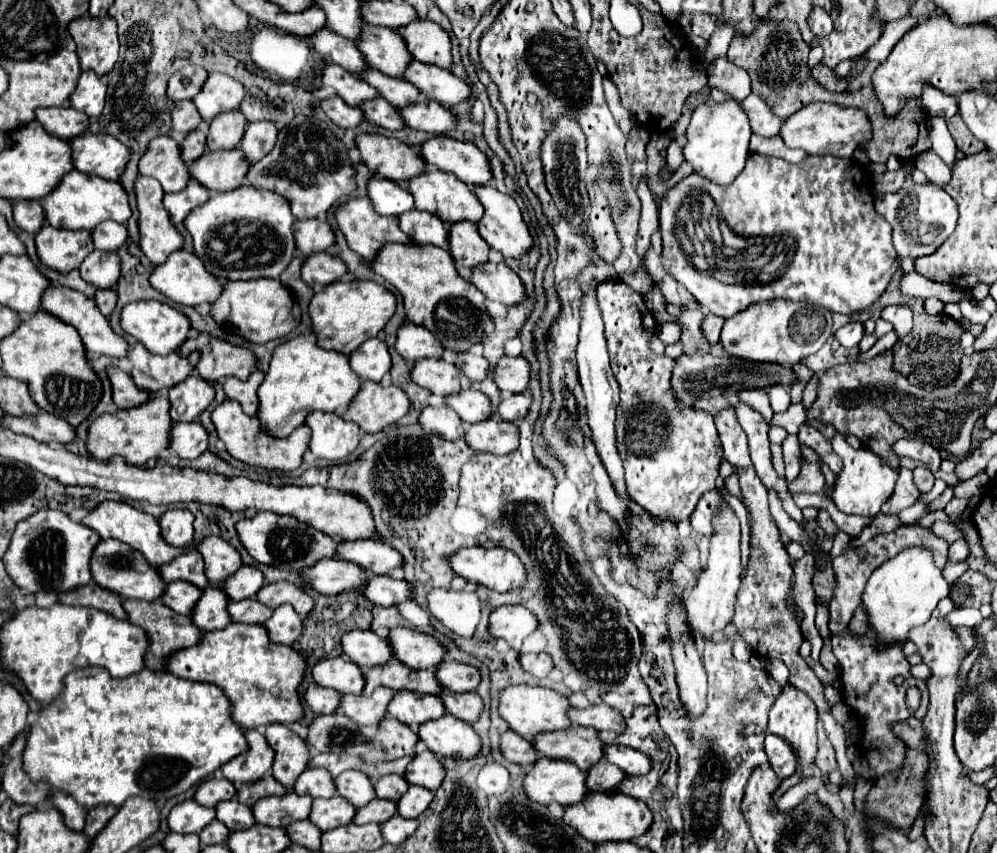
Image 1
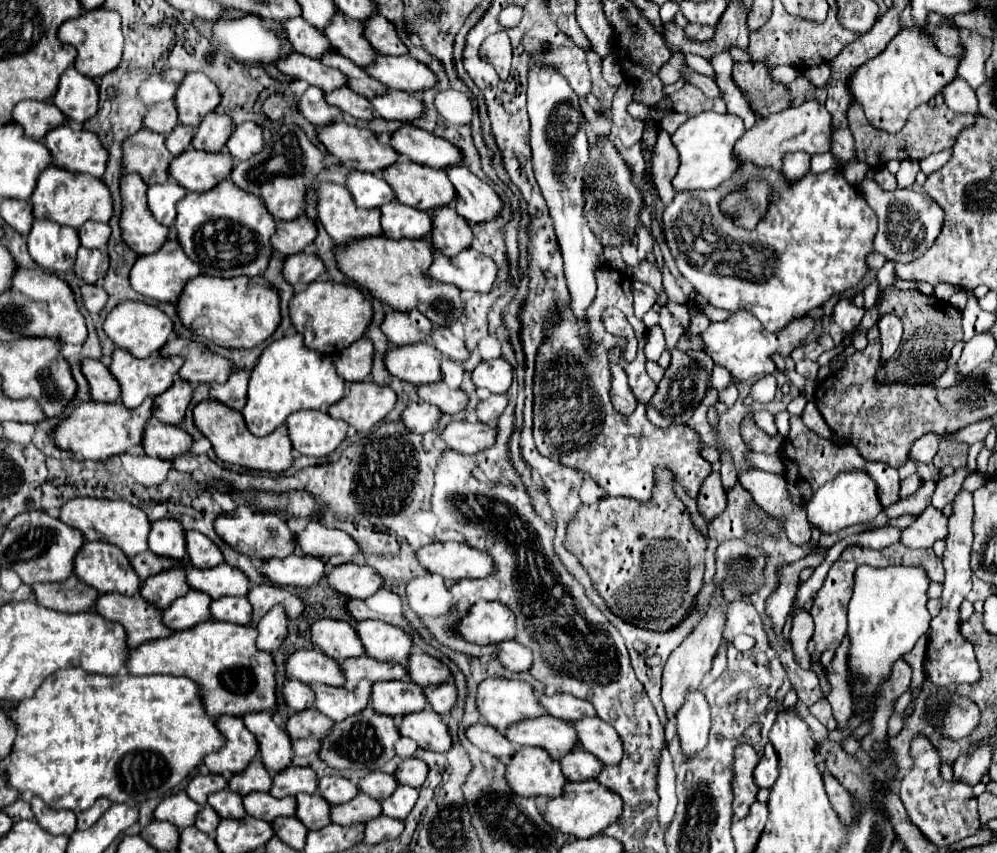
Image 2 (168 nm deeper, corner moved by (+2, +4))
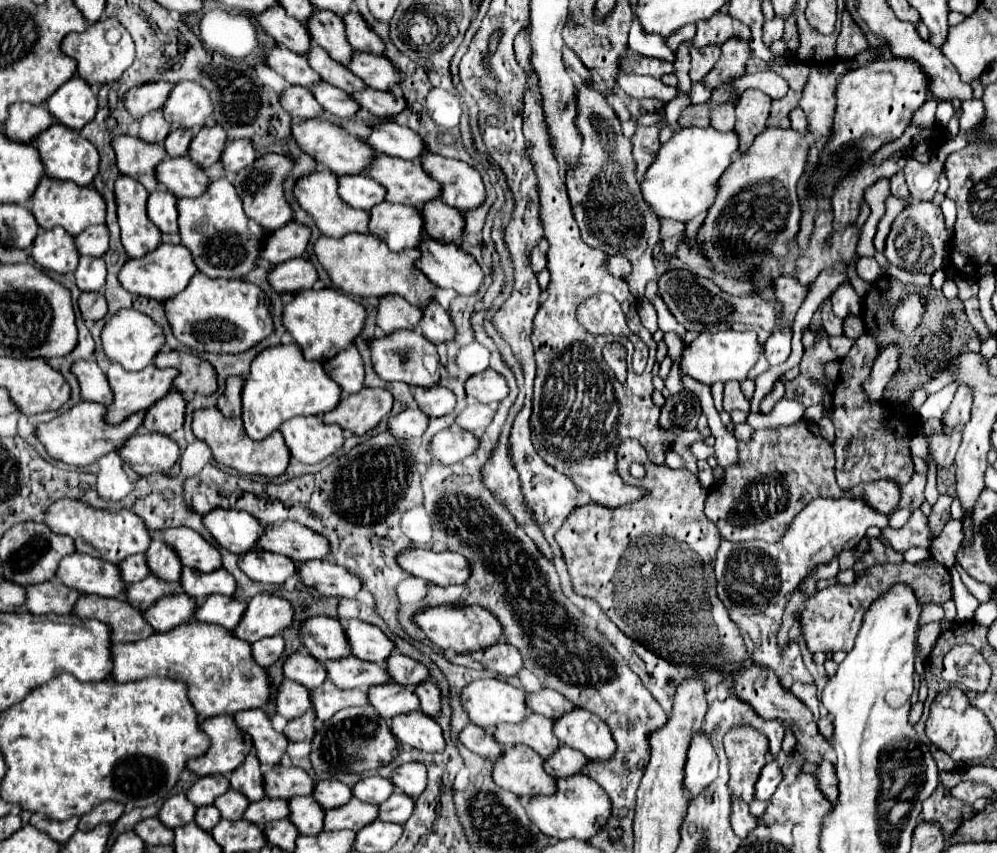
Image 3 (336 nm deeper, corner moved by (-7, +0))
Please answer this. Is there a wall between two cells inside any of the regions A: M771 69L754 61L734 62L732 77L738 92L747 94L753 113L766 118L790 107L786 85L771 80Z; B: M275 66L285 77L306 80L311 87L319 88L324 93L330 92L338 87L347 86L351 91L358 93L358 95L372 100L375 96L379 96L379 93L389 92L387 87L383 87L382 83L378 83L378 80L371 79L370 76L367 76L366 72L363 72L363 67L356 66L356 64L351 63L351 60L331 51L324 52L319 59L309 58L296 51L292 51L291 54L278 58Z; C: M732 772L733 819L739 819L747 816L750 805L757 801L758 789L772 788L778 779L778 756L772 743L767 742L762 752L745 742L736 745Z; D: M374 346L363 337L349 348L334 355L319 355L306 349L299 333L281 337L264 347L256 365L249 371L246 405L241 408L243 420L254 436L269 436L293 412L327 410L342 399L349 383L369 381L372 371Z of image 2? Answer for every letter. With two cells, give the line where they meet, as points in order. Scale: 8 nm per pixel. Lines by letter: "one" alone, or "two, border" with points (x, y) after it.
A: one
B: two, border (318, 59), (327, 66), (337, 69), (345, 78), (346, 85)
C: two, border (762, 752), (753, 770), (752, 779), (758, 788)
D: two, border (331, 355), (330, 358), (334, 371), (347, 384)

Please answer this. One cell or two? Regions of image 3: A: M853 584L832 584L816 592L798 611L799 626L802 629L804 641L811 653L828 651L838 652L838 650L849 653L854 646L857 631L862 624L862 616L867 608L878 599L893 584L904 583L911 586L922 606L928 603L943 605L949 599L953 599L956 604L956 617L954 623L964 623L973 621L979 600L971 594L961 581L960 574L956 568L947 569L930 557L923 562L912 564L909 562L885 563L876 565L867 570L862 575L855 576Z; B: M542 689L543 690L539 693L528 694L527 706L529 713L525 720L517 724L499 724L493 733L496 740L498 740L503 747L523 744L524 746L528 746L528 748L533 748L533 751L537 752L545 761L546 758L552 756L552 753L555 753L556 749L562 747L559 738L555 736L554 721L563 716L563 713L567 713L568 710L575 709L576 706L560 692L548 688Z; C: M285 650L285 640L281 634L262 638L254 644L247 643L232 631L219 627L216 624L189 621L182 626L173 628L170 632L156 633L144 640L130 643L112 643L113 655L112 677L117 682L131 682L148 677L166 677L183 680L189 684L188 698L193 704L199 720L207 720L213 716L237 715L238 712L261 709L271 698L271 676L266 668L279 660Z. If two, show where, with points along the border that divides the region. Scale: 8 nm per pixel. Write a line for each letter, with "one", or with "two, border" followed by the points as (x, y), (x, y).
A: two, border (949, 569), (951, 584), (952, 598)
B: two, border (529, 711), (535, 711), (549, 717), (553, 721)
C: two, border (252, 644), (252, 658), (265, 668)

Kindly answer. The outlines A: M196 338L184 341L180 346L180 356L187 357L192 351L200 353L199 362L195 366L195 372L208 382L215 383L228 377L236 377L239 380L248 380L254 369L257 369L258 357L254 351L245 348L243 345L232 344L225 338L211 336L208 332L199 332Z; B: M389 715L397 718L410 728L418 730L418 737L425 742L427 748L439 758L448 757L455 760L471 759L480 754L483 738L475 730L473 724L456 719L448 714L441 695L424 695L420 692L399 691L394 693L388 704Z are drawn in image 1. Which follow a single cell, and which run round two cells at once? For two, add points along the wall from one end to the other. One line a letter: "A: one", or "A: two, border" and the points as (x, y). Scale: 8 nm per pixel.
A: one
B: two, border (447, 713), (436, 719), (425, 721), (418, 729)

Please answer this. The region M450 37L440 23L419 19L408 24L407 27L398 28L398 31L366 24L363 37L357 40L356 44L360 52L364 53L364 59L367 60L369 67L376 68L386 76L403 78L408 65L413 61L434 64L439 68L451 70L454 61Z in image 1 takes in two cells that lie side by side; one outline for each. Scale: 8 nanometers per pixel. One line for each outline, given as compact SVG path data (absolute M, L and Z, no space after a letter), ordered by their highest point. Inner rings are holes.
M419 19L397 32L404 37L415 61L448 70L453 67L451 36L440 23Z
M366 24L363 37L356 44L368 66L386 76L403 78L408 65L415 61L404 37L393 28Z

